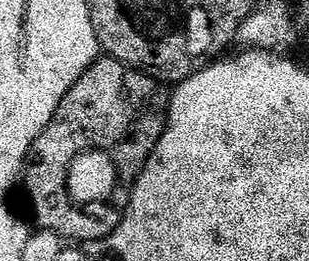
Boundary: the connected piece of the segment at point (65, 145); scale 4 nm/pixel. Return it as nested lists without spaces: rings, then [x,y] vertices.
[[[101,57],[93,66],[88,67],[81,80],[69,90],[67,97],[63,97],[53,122],[35,140],[29,151],[29,158],[25,161],[23,183],[25,179],[25,191],[29,194],[29,203],[33,206],[34,217],[37,218],[36,226],[42,231],[60,235],[62,240],[74,239],[77,242],[74,244],[77,245],[81,245],[84,239],[91,238],[97,231],[97,223],[88,215],[88,210],[78,209],[68,195],[68,185],[65,182],[68,179],[69,166],[77,155],[96,149],[111,153],[120,174],[124,178],[126,175],[129,181],[136,180],[165,131],[169,100],[166,88],[158,80],[135,71],[132,67],[126,67],[117,59]]]

